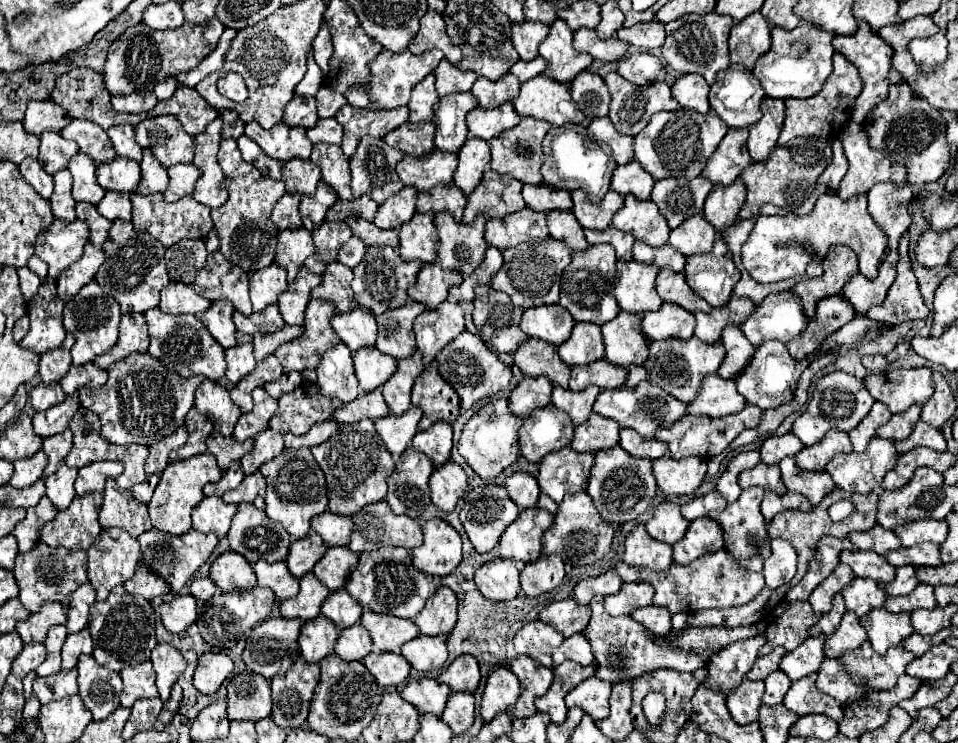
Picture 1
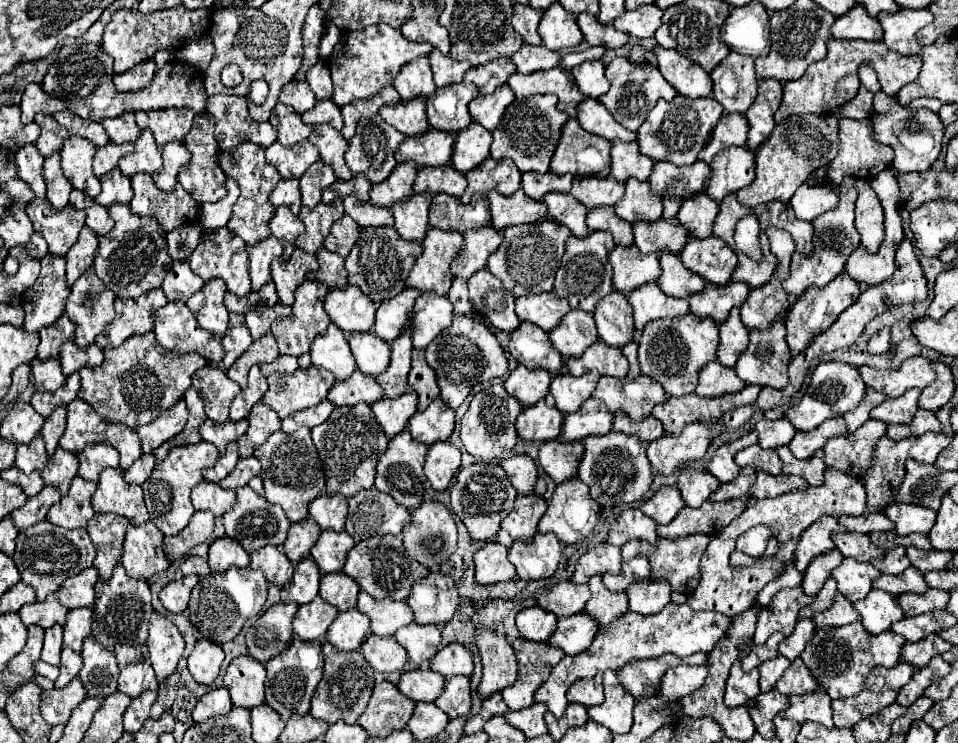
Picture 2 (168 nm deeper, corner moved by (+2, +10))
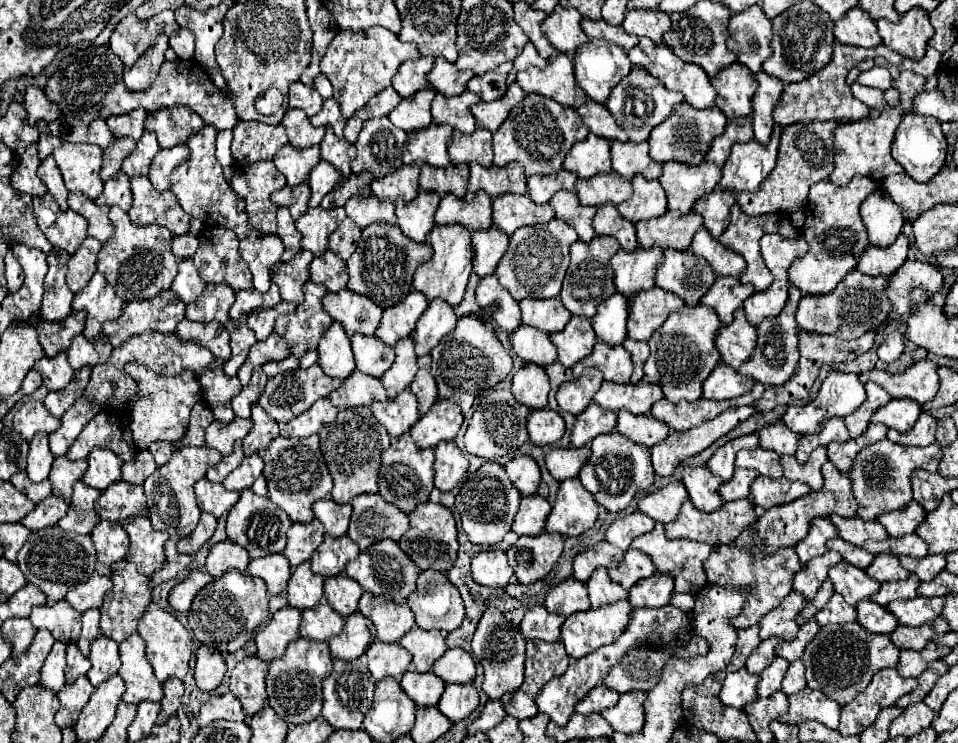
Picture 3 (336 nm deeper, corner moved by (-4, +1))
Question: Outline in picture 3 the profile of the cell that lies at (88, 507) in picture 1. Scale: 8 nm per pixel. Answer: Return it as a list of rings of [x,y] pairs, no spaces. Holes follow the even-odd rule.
[[[77,481],[73,485],[73,499],[69,503],[69,511],[57,525],[63,527],[63,531],[75,531],[81,535],[91,533],[99,521],[95,513],[95,501],[99,499],[99,495],[99,489],[93,489],[83,481]]]

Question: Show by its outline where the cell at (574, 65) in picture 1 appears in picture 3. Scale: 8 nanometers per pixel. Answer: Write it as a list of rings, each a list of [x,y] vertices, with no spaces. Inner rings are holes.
[[[557,5],[555,11],[543,21],[541,31],[559,53],[575,53],[583,43],[589,41],[579,23],[581,15],[575,9],[563,9]]]

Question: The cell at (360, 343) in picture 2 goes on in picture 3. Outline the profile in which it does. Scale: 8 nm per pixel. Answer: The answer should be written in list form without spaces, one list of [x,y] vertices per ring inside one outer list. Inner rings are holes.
[[[355,333],[351,337],[357,369],[361,373],[367,373],[371,377],[383,377],[383,373],[393,365],[395,351],[387,343],[383,343],[379,337],[367,337],[361,333]]]

